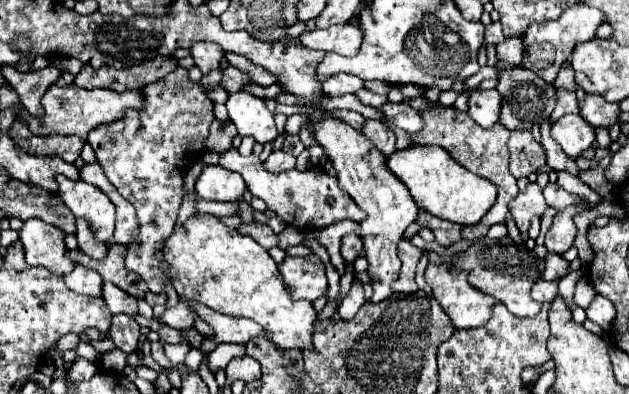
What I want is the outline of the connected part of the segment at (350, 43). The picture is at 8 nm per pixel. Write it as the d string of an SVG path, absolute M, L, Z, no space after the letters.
M342 24L342 26L330 26L324 30L312 30L304 32L300 36L300 44L314 50L324 52L336 52L342 56L354 56L360 50L362 32L356 28L356 24Z

